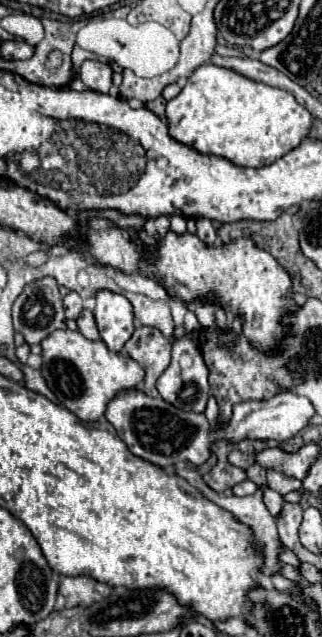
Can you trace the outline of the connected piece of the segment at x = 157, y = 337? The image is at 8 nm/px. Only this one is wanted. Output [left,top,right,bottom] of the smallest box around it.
[124,326,172,398]

